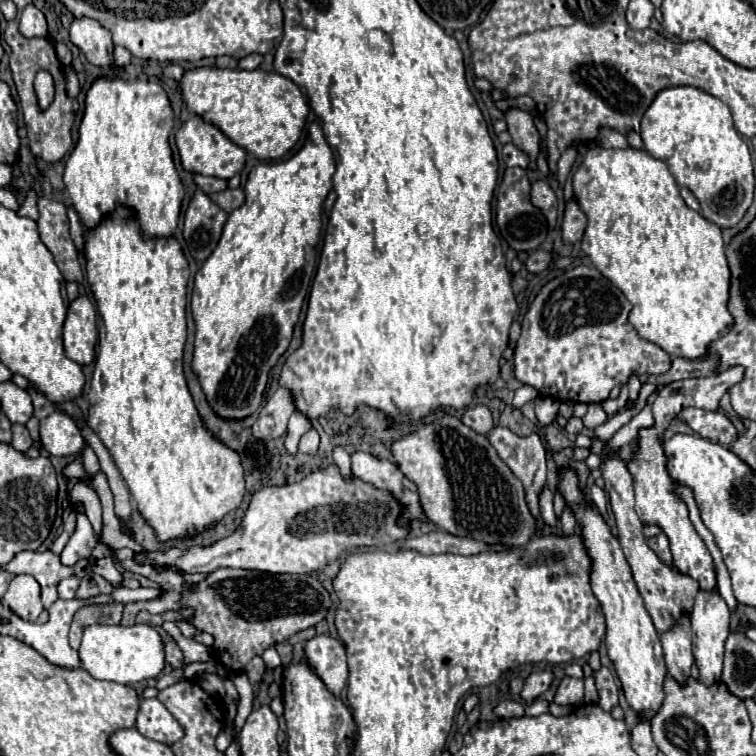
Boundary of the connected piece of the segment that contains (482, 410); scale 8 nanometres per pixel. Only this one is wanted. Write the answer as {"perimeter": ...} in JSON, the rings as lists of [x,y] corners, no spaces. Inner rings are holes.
{"perimeter":[[[474,407],[474,409],[466,409],[464,413],[464,419],[462,419],[470,429],[474,429],[476,433],[480,435],[488,435],[492,429],[494,429],[494,421],[492,421],[492,415],[486,407]]]}

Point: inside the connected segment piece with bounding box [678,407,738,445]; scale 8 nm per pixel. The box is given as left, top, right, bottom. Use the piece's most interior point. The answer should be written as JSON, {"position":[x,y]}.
{"position":[713,425]}

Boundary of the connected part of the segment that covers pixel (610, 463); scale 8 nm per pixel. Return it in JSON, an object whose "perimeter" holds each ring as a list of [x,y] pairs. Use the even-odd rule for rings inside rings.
{"perimeter":[[[608,459],[604,465],[602,465],[602,477],[606,481],[606,489],[608,489],[608,495],[610,495],[610,505],[612,505],[612,511],[614,511],[614,517],[616,517],[616,525],[618,525],[618,539],[620,539],[620,545],[622,545],[622,551],[626,555],[626,561],[630,563],[632,567],[632,575],[634,575],[634,581],[638,585],[638,591],[644,599],[644,605],[646,605],[646,611],[650,613],[654,625],[656,625],[656,631],[662,635],[666,633],[668,629],[676,627],[680,623],[680,619],[684,615],[690,615],[692,613],[692,605],[694,605],[694,597],[698,593],[696,589],[696,581],[692,581],[692,577],[686,577],[678,571],[674,571],[666,561],[662,561],[646,543],[646,537],[644,537],[644,525],[642,521],[638,519],[636,511],[634,511],[634,489],[632,489],[632,477],[626,469],[626,463],[620,461],[620,459]]]}

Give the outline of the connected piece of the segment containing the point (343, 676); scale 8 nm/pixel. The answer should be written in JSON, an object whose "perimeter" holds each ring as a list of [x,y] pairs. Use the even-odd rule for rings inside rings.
{"perimeter":[[[316,635],[306,643],[304,657],[316,671],[316,675],[326,683],[326,687],[338,697],[348,681],[346,649],[330,635]]]}

